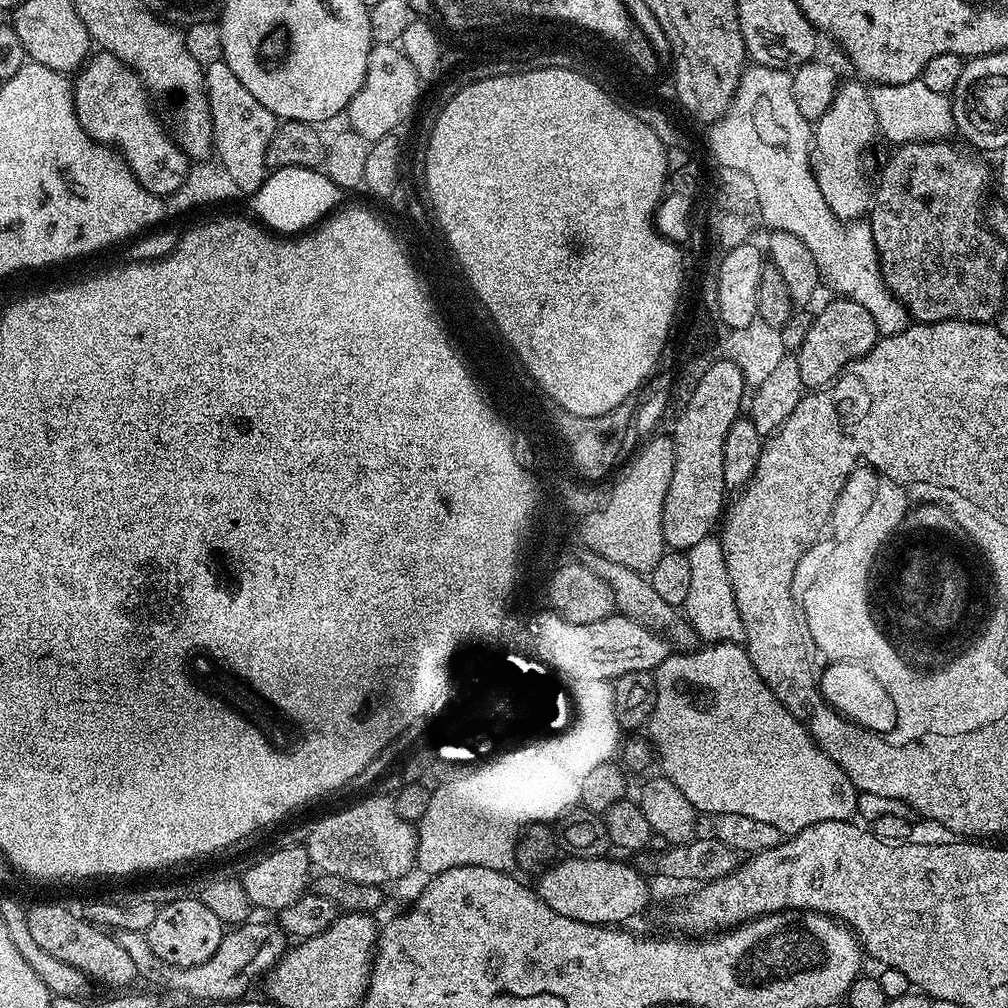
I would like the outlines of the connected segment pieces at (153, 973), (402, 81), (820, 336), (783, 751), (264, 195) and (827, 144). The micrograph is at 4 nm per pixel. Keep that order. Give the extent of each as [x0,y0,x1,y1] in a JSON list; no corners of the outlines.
[[113,921,288,1002],[346,43,422,142],[794,298,877,390],[646,643,858,834],[251,167,343,234],[809,81,880,220]]

